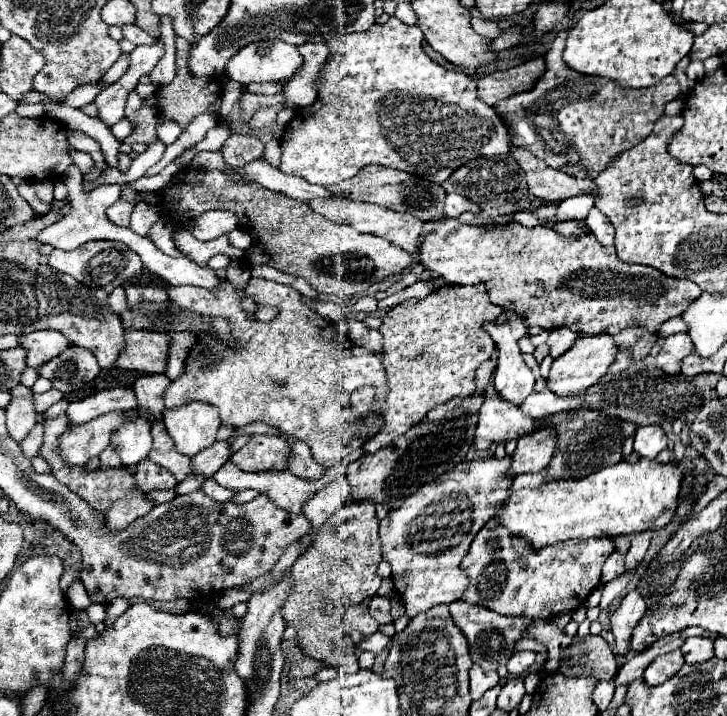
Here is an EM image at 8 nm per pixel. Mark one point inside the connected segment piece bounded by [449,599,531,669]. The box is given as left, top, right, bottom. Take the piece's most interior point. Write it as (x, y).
(491, 636)

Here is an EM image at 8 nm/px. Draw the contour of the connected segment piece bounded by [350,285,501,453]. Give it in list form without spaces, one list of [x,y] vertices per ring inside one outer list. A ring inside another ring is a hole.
[[[445,285],[445,287],[433,291],[431,295],[423,297],[423,299],[407,299],[407,301],[403,301],[403,303],[399,303],[399,305],[395,306],[397,306],[397,311],[391,311],[388,317],[387,313],[392,308],[388,309],[382,318],[381,327],[379,327],[379,333],[383,335],[383,351],[381,351],[381,353],[383,353],[383,365],[385,365],[387,381],[389,381],[389,397],[387,397],[387,401],[385,401],[385,407],[376,409],[370,408],[372,401],[372,398],[370,398],[370,388],[356,390],[352,393],[350,398],[351,408],[355,411],[355,415],[363,417],[363,415],[368,415],[368,413],[381,413],[381,415],[385,417],[385,425],[377,431],[377,435],[375,435],[373,439],[369,439],[369,441],[365,443],[365,451],[367,451],[367,453],[375,453],[375,451],[379,451],[379,447],[385,447],[387,443],[395,441],[399,435],[405,435],[405,433],[407,433],[413,425],[417,425],[417,423],[419,423],[419,421],[421,421],[431,409],[435,409],[435,407],[439,407],[439,405],[451,401],[453,397],[469,397],[469,395],[475,391],[475,371],[479,369],[481,363],[489,361],[491,353],[495,351],[495,343],[493,343],[493,339],[481,329],[481,325],[483,325],[485,321],[493,321],[493,319],[501,313],[501,307],[499,307],[499,305],[493,305],[493,303],[489,301],[489,297],[487,297],[487,289],[485,289],[483,285],[471,285],[471,287],[463,287],[463,285]]]

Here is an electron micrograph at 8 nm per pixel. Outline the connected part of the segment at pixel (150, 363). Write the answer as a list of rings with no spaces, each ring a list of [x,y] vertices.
[[[125,329],[125,347],[119,353],[115,365],[131,371],[163,373],[167,363],[167,349],[167,333],[147,329]]]

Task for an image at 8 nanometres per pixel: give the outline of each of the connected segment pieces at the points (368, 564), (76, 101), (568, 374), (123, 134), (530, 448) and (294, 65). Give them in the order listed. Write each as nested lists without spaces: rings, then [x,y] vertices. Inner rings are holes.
[[[347,503],[327,519],[327,523],[323,523],[311,547],[299,555],[291,567],[293,587],[283,603],[281,615],[287,625],[297,629],[297,647],[307,657],[319,659],[325,665],[335,667],[339,673],[359,671],[357,659],[353,659],[353,645],[335,643],[333,629],[349,605],[361,603],[365,597],[373,597],[381,585],[381,577],[377,575],[377,563],[381,561],[377,525],[379,521],[373,503]],[[331,567],[341,571],[341,575],[331,575]]]
[[[97,81],[97,83],[85,83],[83,87],[71,91],[71,95],[67,95],[67,99],[65,99],[63,103],[69,105],[69,107],[85,107],[85,105],[93,103],[95,97],[97,97],[103,89],[107,89],[107,87],[109,87],[109,85],[107,85],[107,83],[101,83],[101,81]]]
[[[607,333],[599,335],[579,335],[569,351],[565,351],[561,357],[557,357],[551,365],[551,373],[547,377],[547,387],[561,397],[583,393],[587,387],[597,383],[613,365],[619,349],[615,347],[615,341]]]
[[[123,117],[118,123],[111,127],[111,131],[119,141],[123,141],[131,134],[132,126],[129,120]]]
[[[543,427],[533,431],[531,435],[523,435],[517,439],[517,449],[513,453],[511,475],[533,473],[547,467],[551,455],[555,453],[555,429]]]
[[[283,41],[249,43],[227,61],[229,79],[249,85],[289,79],[303,63],[295,45]]]

